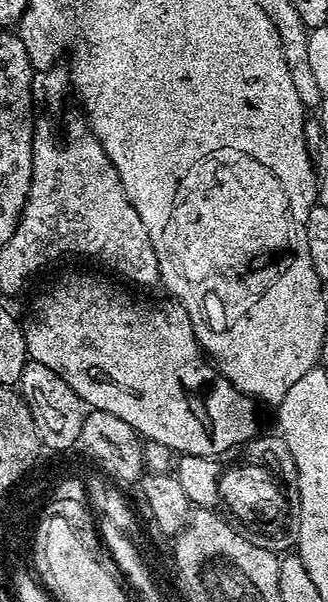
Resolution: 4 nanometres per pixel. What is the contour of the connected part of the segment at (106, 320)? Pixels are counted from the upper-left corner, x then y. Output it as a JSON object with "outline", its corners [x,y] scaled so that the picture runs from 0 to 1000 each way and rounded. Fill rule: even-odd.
{"outline":[[[204,458],[195,465],[180,465],[119,500],[107,505],[107,520],[95,525],[95,533],[70,545],[70,560],[82,576],[82,590],[98,598],[125,601],[125,608],[149,608],[162,621],[186,621],[198,635],[241,659],[250,661],[256,673],[277,681],[320,681],[320,688],[348,688],[369,694],[369,701],[393,701],[405,714],[424,719],[439,733],[463,731],[473,738],[488,738],[497,744],[524,744],[534,754],[561,757],[637,757],[646,761],[677,759],[677,751],[692,751],[701,744],[741,741],[756,733],[774,729],[793,716],[790,698],[777,693],[780,666],[753,658],[735,648],[723,648],[698,633],[686,630],[677,618],[655,610],[652,603],[625,590],[607,576],[607,565],[588,548],[585,520],[552,508],[543,497],[494,495],[497,498],[433,498],[424,492],[409,492],[396,485],[396,477],[354,468],[348,463],[314,458]]]}

